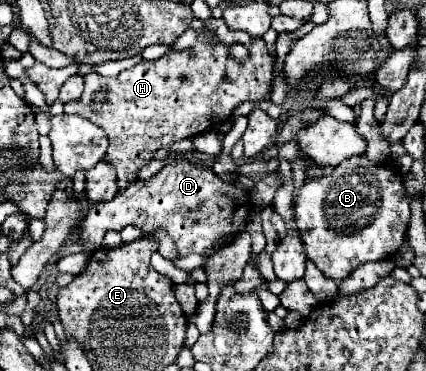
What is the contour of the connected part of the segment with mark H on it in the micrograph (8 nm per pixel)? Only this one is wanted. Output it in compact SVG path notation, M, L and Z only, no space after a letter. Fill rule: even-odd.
M209 18L205 26L217 34L219 44L211 46L203 36L199 36L195 46L191 46L189 50L167 52L153 62L143 60L135 68L115 78L87 74L83 96L75 102L65 104L65 114L83 116L107 132L109 148L105 160L117 168L119 188L135 180L137 168L145 166L153 158L153 154L143 154L153 138L191 138L199 132L219 126L227 116L231 116L233 108L245 100L269 100L273 62L269 58L263 38L253 38L247 32L233 32L227 28L223 18ZM233 42L249 44L247 62L237 64L229 56L227 46ZM101 88L107 88L107 102L101 106L99 112L95 112L91 106L93 92Z

